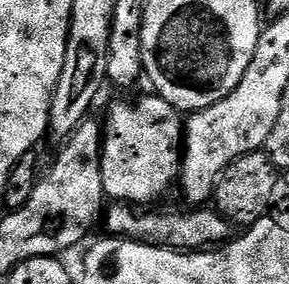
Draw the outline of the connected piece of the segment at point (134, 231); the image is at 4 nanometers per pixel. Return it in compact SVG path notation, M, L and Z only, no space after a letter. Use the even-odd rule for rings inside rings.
M113 202L104 211L103 222L110 235L126 238L139 244L147 244L164 250L204 252L230 241L231 223L216 208L189 208L186 214L156 214L156 209L142 208L127 202ZM209 209L209 210L205 210ZM109 210L109 211L108 211Z

